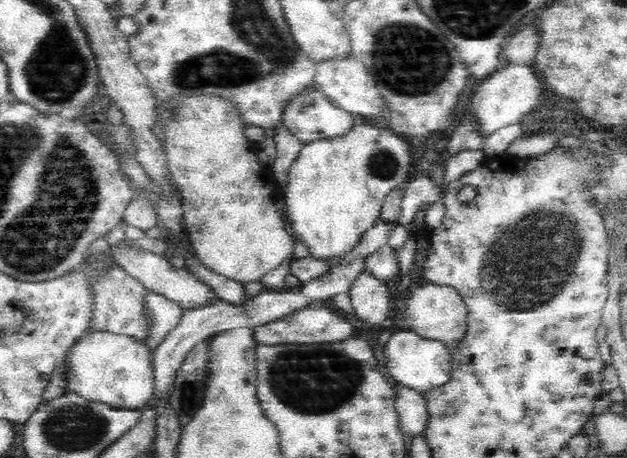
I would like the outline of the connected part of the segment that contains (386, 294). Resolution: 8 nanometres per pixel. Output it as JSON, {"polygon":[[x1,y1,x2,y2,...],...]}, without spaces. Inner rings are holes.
{"polygon":[[363,272,350,289,353,312,370,325,388,323,390,320,390,289,386,282]]}

